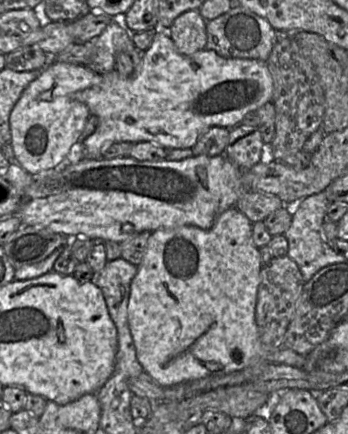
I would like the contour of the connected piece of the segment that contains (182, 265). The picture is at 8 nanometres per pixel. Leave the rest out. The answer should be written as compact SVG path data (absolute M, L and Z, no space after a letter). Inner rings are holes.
M231 207L219 214L214 225L209 230L203 230L197 226L184 225L172 229L158 229L151 232L142 262L137 266L136 275L131 281L128 301L128 325L136 349L136 356L144 372L150 375L158 384L168 387L192 380L198 380L210 375L226 375L247 367L253 366L260 361L268 361L274 364L286 364L291 367L303 369L305 357L293 350L281 347L276 349L267 348L260 340L255 321L255 309L257 292L260 284L260 271L262 261L259 250L252 239L253 223L236 207ZM234 350L241 354L239 360L233 359Z

